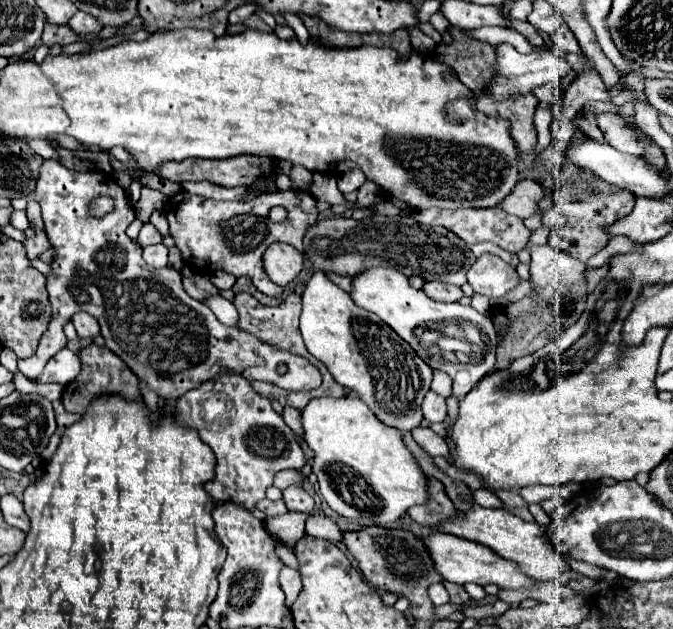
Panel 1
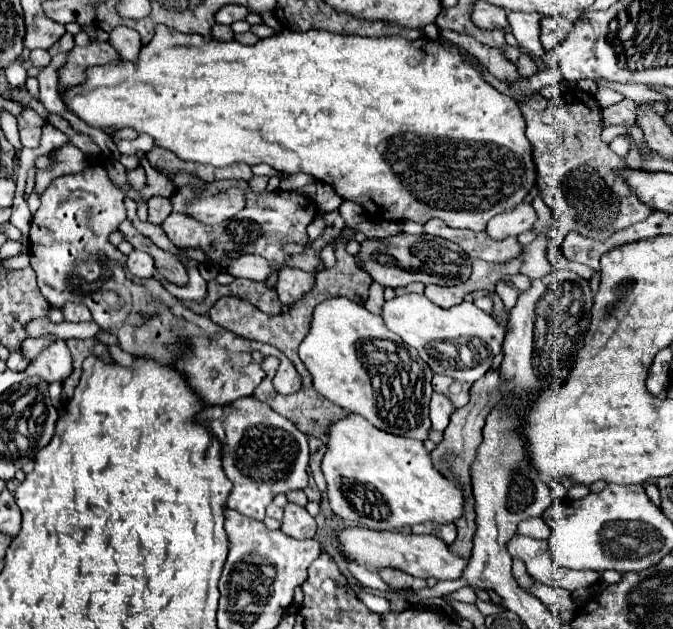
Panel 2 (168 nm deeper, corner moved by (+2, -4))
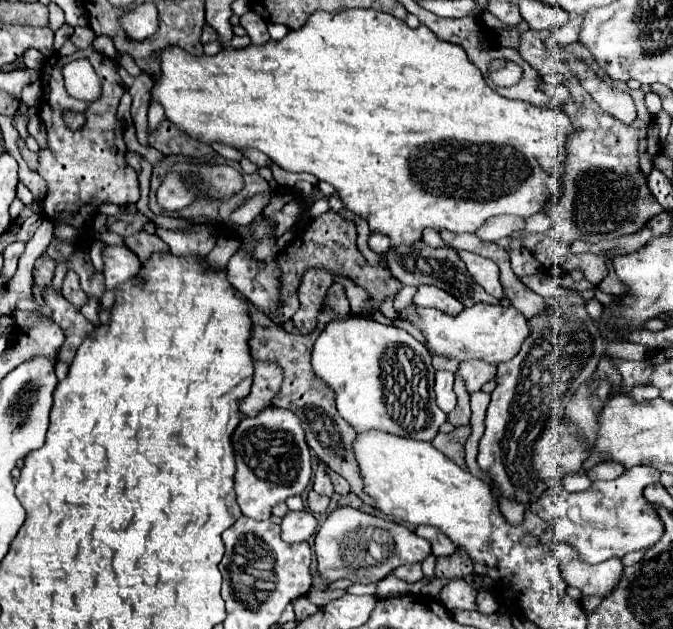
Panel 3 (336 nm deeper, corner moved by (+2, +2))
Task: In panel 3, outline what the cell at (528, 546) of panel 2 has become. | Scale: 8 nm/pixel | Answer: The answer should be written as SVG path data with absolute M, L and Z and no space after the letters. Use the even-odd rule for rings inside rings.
M558 544L556 552L562 577L568 586L579 589L584 596L606 598L614 590L614 584L618 584L618 578L622 578L624 566L620 558L590 565L583 562L574 548L566 544Z

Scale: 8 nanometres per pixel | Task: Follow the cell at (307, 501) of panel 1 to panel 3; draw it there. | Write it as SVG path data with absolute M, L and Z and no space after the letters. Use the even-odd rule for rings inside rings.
M288 512L282 520L284 542L308 542L316 532L316 518L310 512Z

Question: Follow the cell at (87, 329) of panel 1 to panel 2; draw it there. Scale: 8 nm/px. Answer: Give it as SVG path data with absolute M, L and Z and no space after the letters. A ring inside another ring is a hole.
M66 304L62 312L68 322L90 322L92 320L90 310L84 304Z

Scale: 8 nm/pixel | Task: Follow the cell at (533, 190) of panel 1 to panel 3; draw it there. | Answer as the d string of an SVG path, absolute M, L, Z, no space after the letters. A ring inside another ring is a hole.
M494 216L494 218L486 220L486 224L482 224L482 228L478 228L476 236L484 242L494 242L498 238L512 234L514 230L524 230L522 218L518 218L518 216Z

